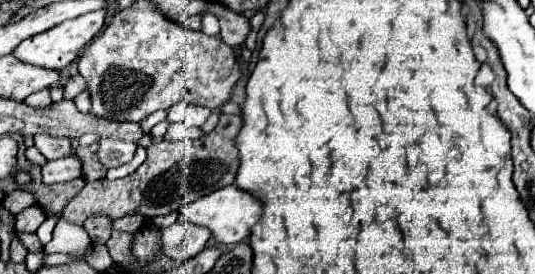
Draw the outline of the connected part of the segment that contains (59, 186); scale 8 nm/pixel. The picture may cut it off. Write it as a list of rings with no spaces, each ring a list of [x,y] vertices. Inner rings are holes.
[[[19,139],[19,157],[17,157],[17,167],[29,171],[33,175],[33,183],[23,187],[24,190],[34,193],[36,197],[36,205],[41,206],[45,212],[51,214],[60,214],[65,205],[69,202],[69,199],[73,199],[81,187],[85,185],[83,177],[75,179],[75,181],[69,181],[64,183],[56,183],[52,185],[46,185],[41,181],[41,169],[33,163],[29,163],[25,159],[25,145],[23,145],[23,139]]]

